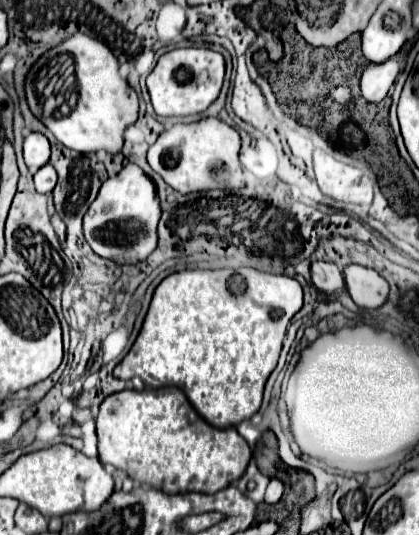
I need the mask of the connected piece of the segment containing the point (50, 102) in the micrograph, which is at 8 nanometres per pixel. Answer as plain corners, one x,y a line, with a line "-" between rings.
75,34
45,52
27,74
25,92
31,112
61,144
77,152
105,150
119,154
123,148
123,132
139,114
137,94
119,76
119,64
113,52
103,42
85,34

